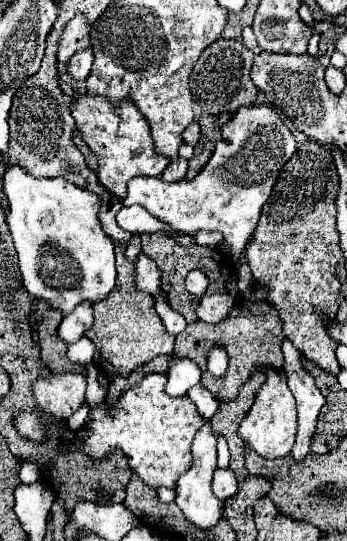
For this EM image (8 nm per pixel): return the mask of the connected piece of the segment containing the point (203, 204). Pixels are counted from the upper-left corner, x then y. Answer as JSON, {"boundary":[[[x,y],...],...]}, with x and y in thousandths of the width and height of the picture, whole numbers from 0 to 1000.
{"boundary":[[[764,192],[695,196],[671,218],[643,229],[637,251],[648,255],[620,266],[608,296],[562,333],[481,340],[464,329],[395,325],[366,344],[354,381],[401,377],[464,410],[539,433],[568,425],[631,425],[646,438],[643,451],[657,458],[654,440],[700,444],[700,451],[712,451],[741,421],[752,381],[781,362],[810,311],[850,285],[856,262],[804,211]]]}

